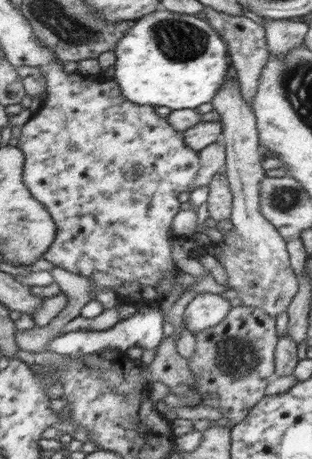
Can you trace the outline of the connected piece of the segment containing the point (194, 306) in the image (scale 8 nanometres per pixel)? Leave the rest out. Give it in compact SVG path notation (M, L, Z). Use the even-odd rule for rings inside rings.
M200 293L190 299L184 308L183 325L194 336L223 321L231 309L229 301L220 294Z

